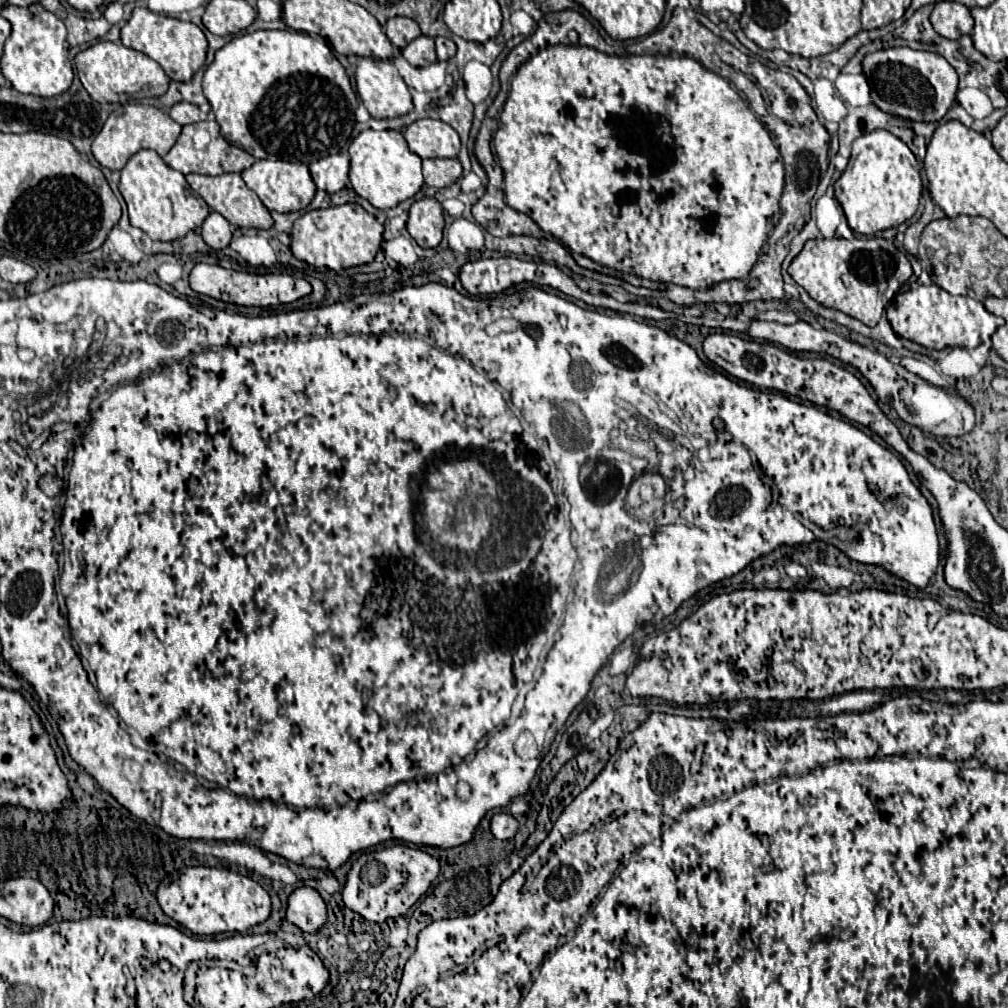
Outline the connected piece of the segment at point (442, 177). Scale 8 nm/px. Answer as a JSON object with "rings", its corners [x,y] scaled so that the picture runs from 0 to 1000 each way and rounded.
{"rings":[[[426,157],[420,159],[420,175],[424,185],[441,187],[447,185],[455,175],[459,167],[453,157]]]}

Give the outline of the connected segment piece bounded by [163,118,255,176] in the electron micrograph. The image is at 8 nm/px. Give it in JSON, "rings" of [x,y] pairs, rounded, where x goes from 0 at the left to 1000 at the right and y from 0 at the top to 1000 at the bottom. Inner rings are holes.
{"rings":[[[213,117],[182,125],[180,135],[176,137],[174,145],[162,155],[162,159],[164,159],[166,165],[170,165],[172,169],[178,169],[180,173],[195,171],[195,173],[207,173],[207,175],[215,175],[215,173],[223,173],[223,171],[241,171],[243,167],[247,167],[253,161],[253,159],[249,159],[249,153],[245,153],[239,147],[221,139],[221,135],[217,133],[217,123],[213,121]],[[195,127],[203,127],[209,135],[209,141],[201,149],[197,149],[191,141],[191,133],[193,133]]]}

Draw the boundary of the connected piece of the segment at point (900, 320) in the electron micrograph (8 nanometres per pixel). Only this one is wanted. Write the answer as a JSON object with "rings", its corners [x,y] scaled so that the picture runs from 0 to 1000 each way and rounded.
{"rings":[[[930,282],[924,284],[910,284],[908,288],[892,290],[879,310],[882,321],[886,323],[888,331],[902,335],[918,345],[928,345],[936,347],[938,343],[957,343],[957,345],[967,345],[975,339],[975,331],[979,327],[979,337],[981,333],[989,327],[991,323],[997,321],[993,314],[981,312],[977,304],[961,294],[945,294],[932,286]]]}

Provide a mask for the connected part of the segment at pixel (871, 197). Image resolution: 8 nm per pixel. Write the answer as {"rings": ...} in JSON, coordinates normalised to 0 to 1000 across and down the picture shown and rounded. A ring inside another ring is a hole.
{"rings":[[[866,129],[866,131],[852,135],[846,141],[846,153],[842,157],[842,163],[840,163],[836,175],[828,181],[828,196],[832,198],[832,202],[838,208],[842,226],[856,234],[892,224],[898,218],[902,218],[910,210],[912,196],[914,196],[914,173],[912,173],[912,167],[906,165],[906,153],[904,153],[902,145],[880,129]]]}

